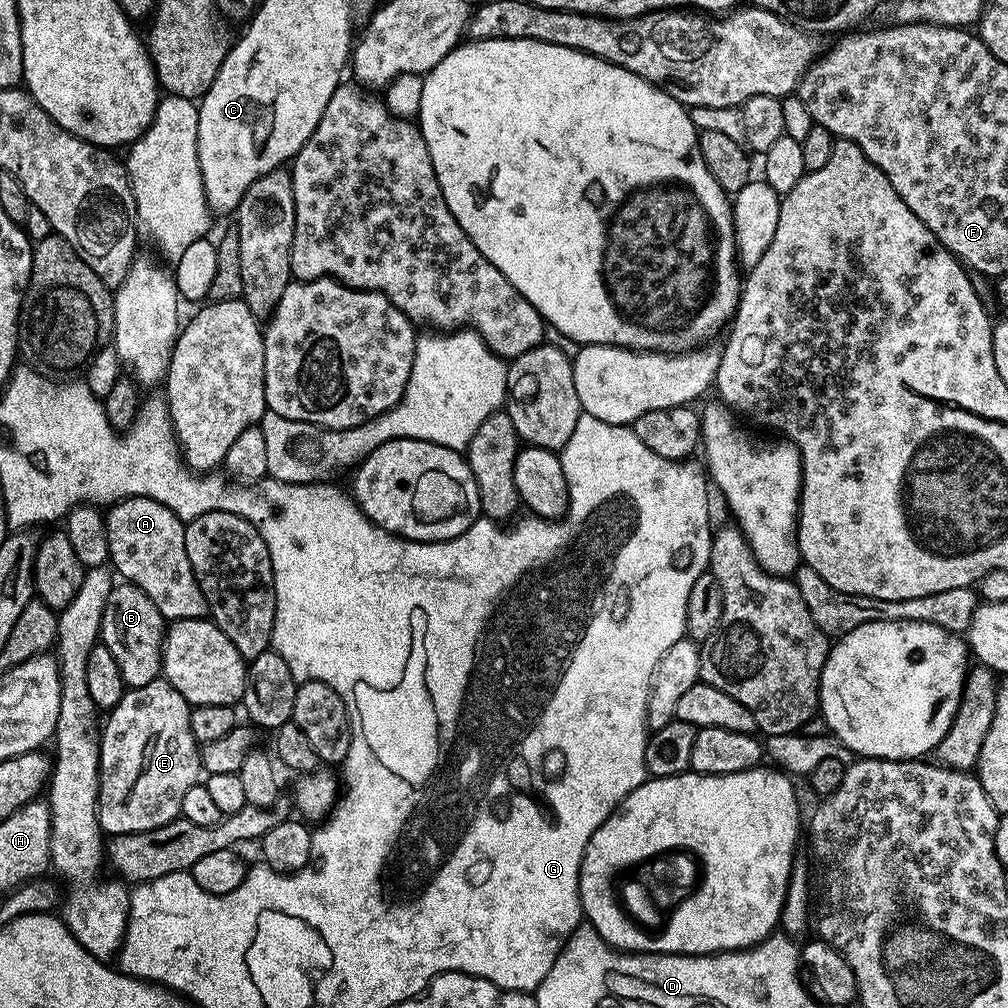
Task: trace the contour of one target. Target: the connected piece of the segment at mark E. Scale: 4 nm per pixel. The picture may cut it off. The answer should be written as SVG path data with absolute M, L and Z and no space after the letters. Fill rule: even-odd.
M157 678L154 682L146 682L146 686L128 688L123 698L118 702L118 706L114 706L107 713L108 721L105 724L103 721L102 731L98 736L100 741L100 793L96 799L96 809L100 819L101 832L113 837L130 834L131 832L141 832L142 830L154 830L158 826L166 826L166 822L170 822L180 816L182 798L186 798L186 790L190 790L190 786L199 784L202 780L201 745L197 744L194 738L194 730L190 728L192 709L193 705L188 704L186 698L182 698L182 694L178 694L178 690L174 690L174 686L170 686L168 680Z

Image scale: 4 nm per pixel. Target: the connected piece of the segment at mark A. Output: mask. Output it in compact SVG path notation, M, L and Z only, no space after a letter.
M129 496L127 500L117 500L107 509L104 525L108 531L108 554L110 564L118 573L121 581L141 588L158 606L165 621L174 620L203 620L208 616L208 603L194 578L194 570L190 566L190 558L186 558L186 538L184 537L185 521L179 520L162 502L152 500L148 496Z

